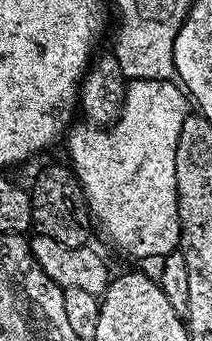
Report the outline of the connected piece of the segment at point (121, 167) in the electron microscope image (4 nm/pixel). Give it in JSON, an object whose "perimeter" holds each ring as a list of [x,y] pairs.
{"perimeter":[[[173,80],[130,81],[126,87],[122,112],[109,127],[91,127],[89,124],[71,124],[70,161],[93,220],[106,232],[106,237],[130,257],[150,257],[153,253],[165,255],[179,248],[182,240],[178,222],[176,195],[176,143],[188,116],[188,97]]]}

